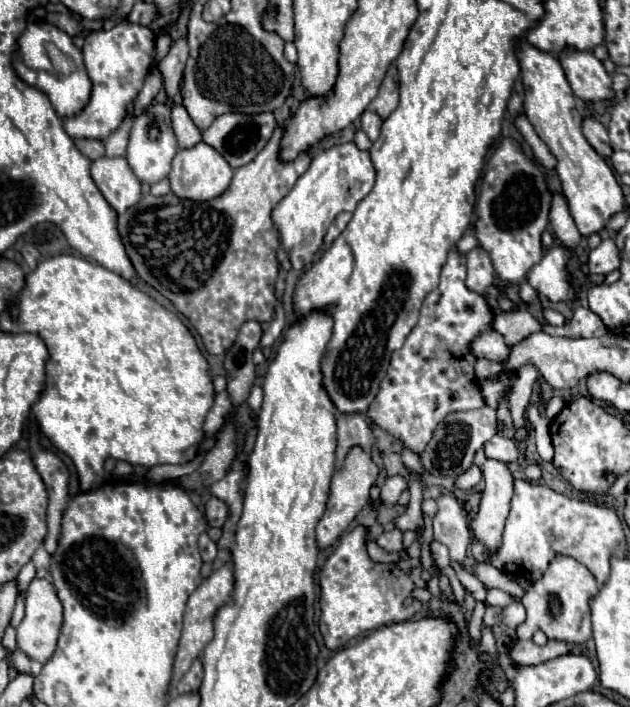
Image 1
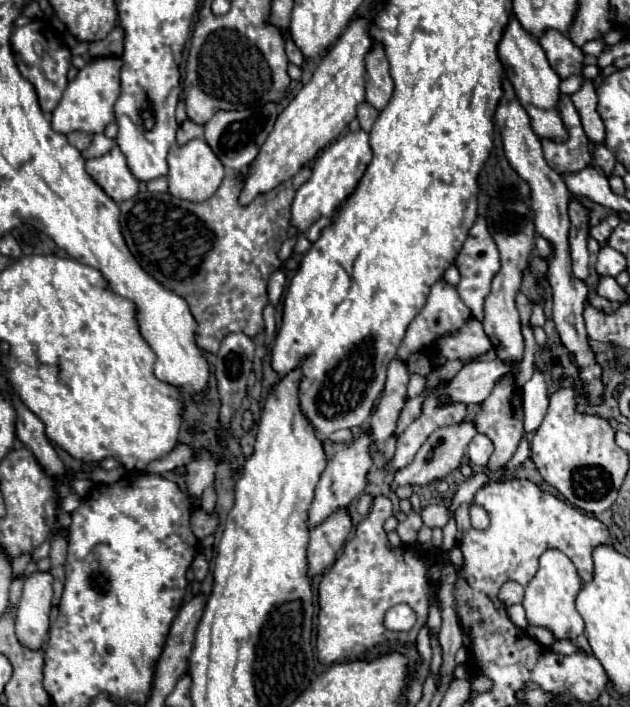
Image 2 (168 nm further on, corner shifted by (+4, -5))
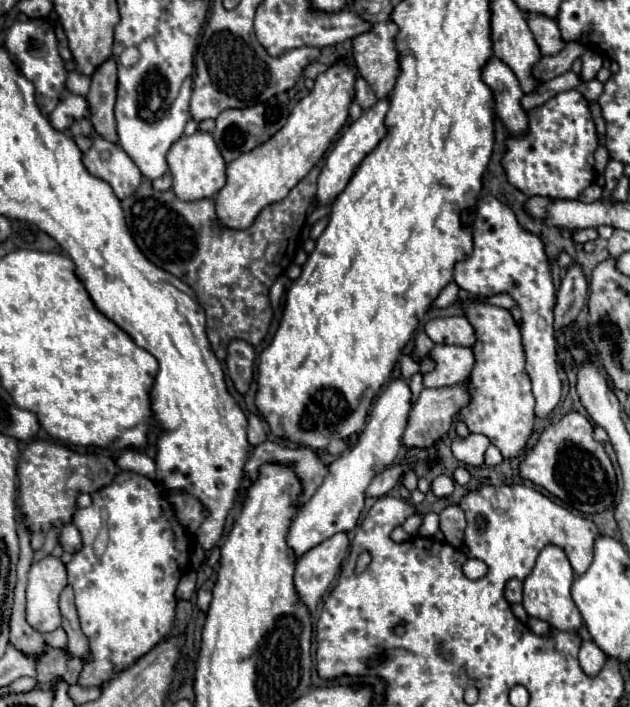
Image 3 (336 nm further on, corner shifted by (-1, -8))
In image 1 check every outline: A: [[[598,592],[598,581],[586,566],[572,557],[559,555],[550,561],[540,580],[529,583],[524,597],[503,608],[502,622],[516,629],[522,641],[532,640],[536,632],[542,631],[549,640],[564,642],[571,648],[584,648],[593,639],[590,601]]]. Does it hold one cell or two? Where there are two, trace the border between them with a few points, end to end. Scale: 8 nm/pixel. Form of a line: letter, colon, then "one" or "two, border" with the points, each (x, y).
A: two, border (519, 600), (524, 609), (525, 617), (516, 629)

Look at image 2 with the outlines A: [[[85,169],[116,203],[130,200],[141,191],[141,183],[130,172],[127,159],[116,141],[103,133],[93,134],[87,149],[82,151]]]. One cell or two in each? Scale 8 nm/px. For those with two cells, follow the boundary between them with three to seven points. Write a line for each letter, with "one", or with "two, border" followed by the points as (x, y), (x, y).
A: two, border (115, 146), (112, 146), (99, 156), (93, 156), (85, 160)

